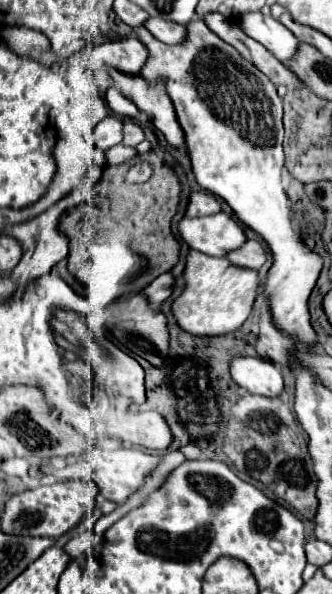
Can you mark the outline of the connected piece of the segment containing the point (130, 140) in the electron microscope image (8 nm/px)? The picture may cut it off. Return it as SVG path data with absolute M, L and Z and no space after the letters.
M127 120L125 122L125 138L123 138L123 146L137 146L139 142L145 140L145 134L141 130L139 124Z

